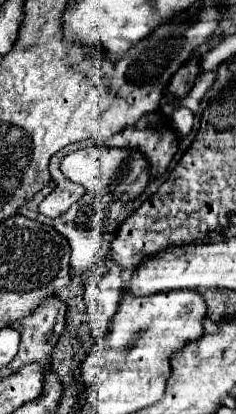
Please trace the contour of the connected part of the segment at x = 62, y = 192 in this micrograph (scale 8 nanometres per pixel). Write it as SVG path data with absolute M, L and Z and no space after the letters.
M71 144L63 150L59 150L57 154L51 156L51 162L49 162L49 174L51 174L51 180L55 182L55 188L51 190L49 196L45 196L45 200L39 204L39 212L43 216L61 216L65 214L71 204L75 204L83 194L85 194L85 188L79 186L79 184L73 184L71 180L67 180L63 176L63 172L59 170L59 162L65 154L73 152L73 150L79 150L83 148L85 144Z

